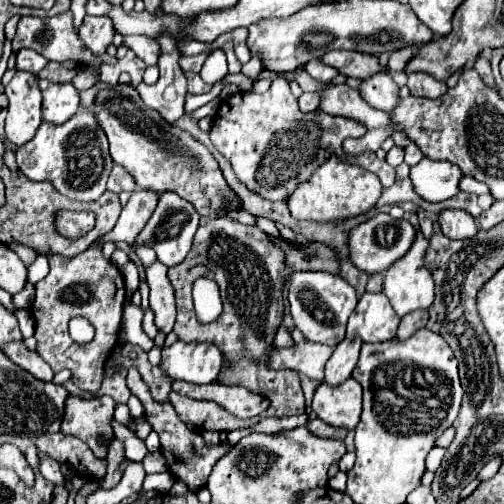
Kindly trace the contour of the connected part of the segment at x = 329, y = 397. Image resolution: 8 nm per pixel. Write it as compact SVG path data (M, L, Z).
M352 377L336 387L326 381L320 383L312 399L312 411L334 427L354 429L362 413L362 385Z

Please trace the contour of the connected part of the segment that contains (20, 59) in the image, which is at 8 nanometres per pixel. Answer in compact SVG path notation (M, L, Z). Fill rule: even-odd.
M20 49L16 53L16 69L18 71L30 71L30 73L38 75L46 65L48 65L48 61L44 61L44 57L40 57L40 53L36 53L32 49Z

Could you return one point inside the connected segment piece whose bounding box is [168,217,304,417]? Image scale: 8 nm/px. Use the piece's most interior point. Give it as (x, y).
(251, 270)

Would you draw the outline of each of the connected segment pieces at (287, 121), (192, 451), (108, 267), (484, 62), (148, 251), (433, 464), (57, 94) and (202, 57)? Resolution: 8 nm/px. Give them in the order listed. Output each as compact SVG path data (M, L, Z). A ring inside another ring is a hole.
M274 79L270 89L262 95L236 93L224 99L214 117L210 139L216 145L216 149L232 163L234 173L248 189L272 201L286 201L288 195L296 189L296 185L306 181L312 175L312 171L328 159L330 153L336 153L344 161L348 157L352 165L360 165L376 173L384 187L394 185L396 181L394 169L386 161L380 161L374 153L368 151L360 155L344 153L342 141L348 137L358 139L366 131L368 129L360 121L334 117L320 109L316 113L302 113L290 95L288 81Z
M134 367L128 369L126 383L128 383L128 389L132 391L132 395L136 395L140 399L140 403L144 407L144 417L152 425L152 431L156 431L160 435L160 451L164 453L164 457L168 461L170 473L178 481L184 481L186 487L188 487L188 491L192 491L192 493L196 493L202 487L206 487L208 475L212 473L214 463L220 457L224 457L228 453L228 449L232 449L232 443L226 441L226 443L218 443L218 445L208 445L200 433L192 431L184 421L180 421L180 417L176 415L176 411L174 411L174 407L172 407L170 401L158 403L158 401L152 399L148 385L142 381L140 373Z
M90 247L84 253L64 259L60 255L48 253L50 273L36 283L36 297L32 303L32 315L36 319L36 353L52 367L52 371L68 369L72 373L72 381L92 395L100 389L104 379L106 355L110 357L120 323L122 323L123 307L126 300L124 279L120 269L110 263L102 255L100 247ZM72 317L84 317L96 327L94 345L74 343L68 335L68 321Z
M478 57L478 59L476 59L476 65L474 65L474 69L478 71L478 75L482 77L482 81L484 81L488 87L496 89L496 83L494 83L492 69L490 69L490 61L488 61L488 59L484 59L484 57Z
M140 245L140 247L136 249L136 257L140 259L142 267L148 267L150 263L156 261L156 253L154 253L154 249L152 249L152 247L144 247L144 245Z
M434 447L426 457L427 470L436 470L442 463L446 449L441 447Z
M40 81L40 89L44 95L42 103L44 121L60 125L78 111L78 91L72 83Z
M202 51L200 55L194 55L194 57L180 57L182 71L196 71L198 73L202 69L202 65L204 65L208 55L210 55L210 51Z

